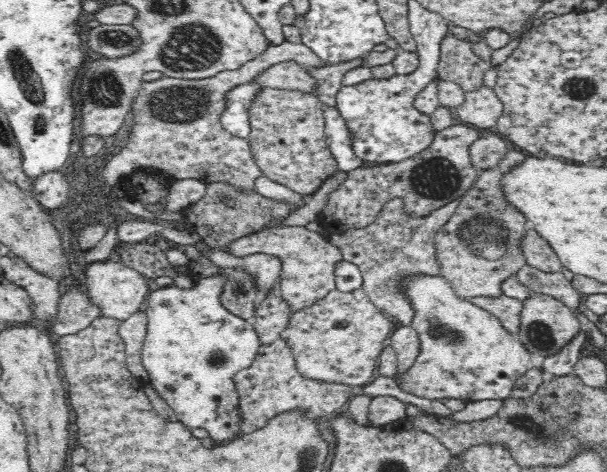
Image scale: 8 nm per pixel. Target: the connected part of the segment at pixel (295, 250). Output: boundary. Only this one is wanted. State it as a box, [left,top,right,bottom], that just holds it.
[224,226,341,318]

